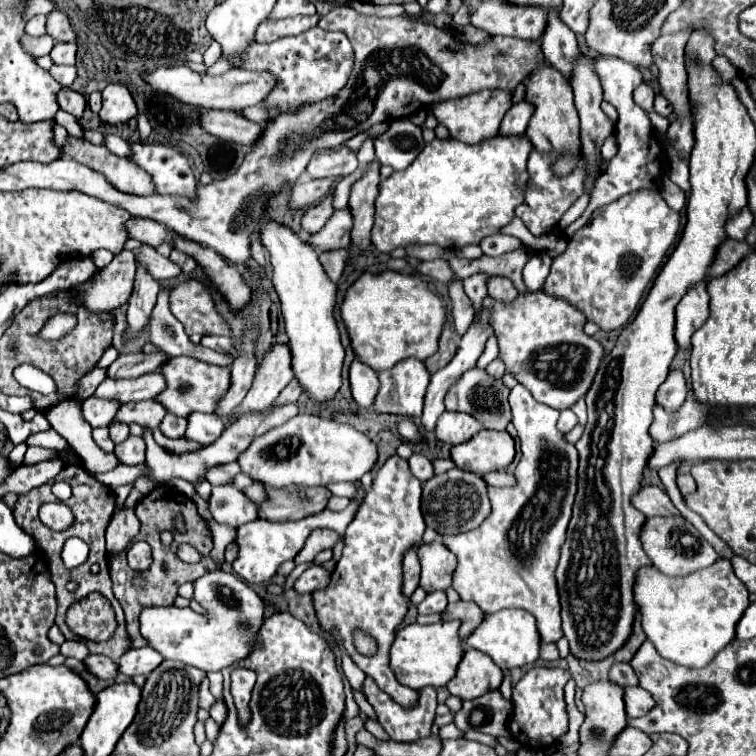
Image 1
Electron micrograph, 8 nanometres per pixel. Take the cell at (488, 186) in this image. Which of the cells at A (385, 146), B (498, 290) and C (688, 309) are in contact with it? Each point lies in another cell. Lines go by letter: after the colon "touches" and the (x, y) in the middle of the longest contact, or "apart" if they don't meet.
A: touches (413, 161)
B: apart
C: apart

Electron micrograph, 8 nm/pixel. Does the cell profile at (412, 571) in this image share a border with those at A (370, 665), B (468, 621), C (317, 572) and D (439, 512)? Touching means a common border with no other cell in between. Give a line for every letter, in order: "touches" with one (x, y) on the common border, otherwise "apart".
A: touches (402, 569)
B: apart
C: apart
D: apart

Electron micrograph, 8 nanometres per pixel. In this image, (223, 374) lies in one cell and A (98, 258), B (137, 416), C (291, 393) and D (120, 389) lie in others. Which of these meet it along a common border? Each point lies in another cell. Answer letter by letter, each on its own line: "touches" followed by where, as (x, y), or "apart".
A: apart
B: touches (161, 404)
C: apart
D: touches (164, 383)

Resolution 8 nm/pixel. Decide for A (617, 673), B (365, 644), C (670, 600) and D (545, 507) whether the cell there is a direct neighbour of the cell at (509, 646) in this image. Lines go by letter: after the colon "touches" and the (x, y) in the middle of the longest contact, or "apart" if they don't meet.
A: apart
B: apart
C: apart
D: touches (525, 610)

